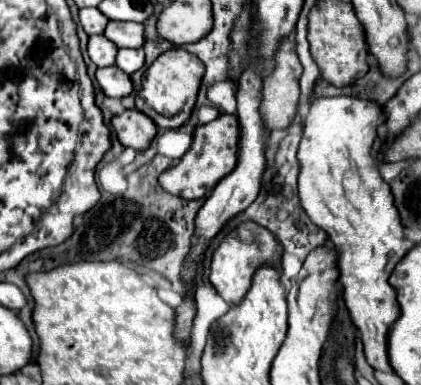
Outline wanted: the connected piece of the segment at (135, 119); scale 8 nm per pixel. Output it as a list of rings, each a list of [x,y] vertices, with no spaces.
[[[136,108],[124,110],[122,114],[114,116],[110,124],[116,132],[118,142],[134,150],[146,150],[158,132],[156,124],[152,124],[152,120],[148,120],[148,116],[144,116],[144,112]]]

